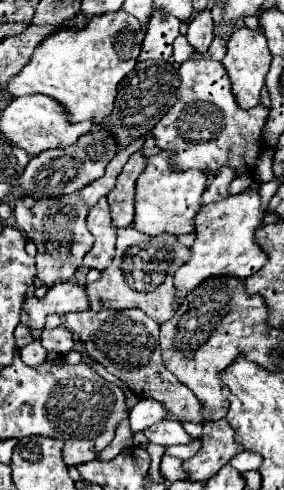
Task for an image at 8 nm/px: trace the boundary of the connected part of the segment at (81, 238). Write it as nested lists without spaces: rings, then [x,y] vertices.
[[[78,193],[68,197],[54,197],[54,199],[28,199],[20,197],[16,201],[16,225],[34,239],[38,253],[36,253],[36,277],[46,283],[48,287],[56,283],[70,281],[80,267],[84,255],[92,249],[94,237],[86,229],[86,215],[88,205],[80,199]]]

